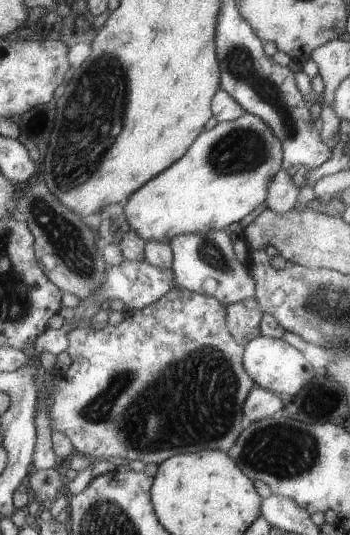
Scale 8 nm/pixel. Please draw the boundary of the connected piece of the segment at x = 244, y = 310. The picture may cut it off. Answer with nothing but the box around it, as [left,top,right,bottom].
[228,300,265,345]

